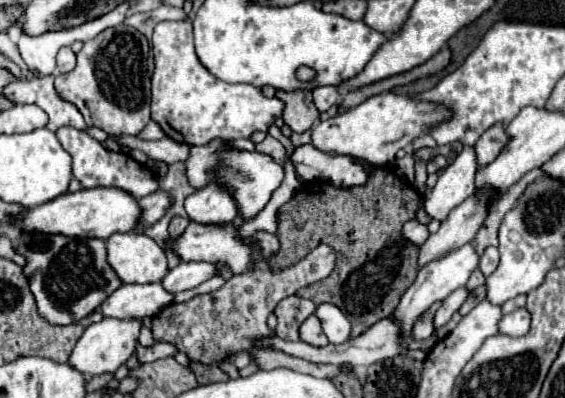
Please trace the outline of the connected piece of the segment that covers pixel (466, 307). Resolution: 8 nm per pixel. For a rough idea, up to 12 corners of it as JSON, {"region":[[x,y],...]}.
{"region":[[485,286],[469,294],[459,308],[461,316],[469,314],[481,300],[485,300]]}

